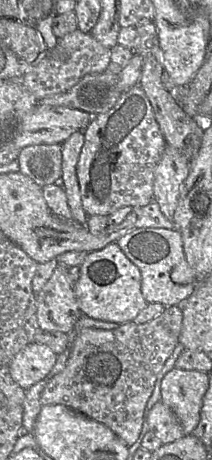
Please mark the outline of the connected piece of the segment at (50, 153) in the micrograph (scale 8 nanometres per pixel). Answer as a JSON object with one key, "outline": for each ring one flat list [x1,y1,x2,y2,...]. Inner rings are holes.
{"outline":[[37,144,22,148,17,157,19,172,40,187,53,184,62,175,61,144]]}

